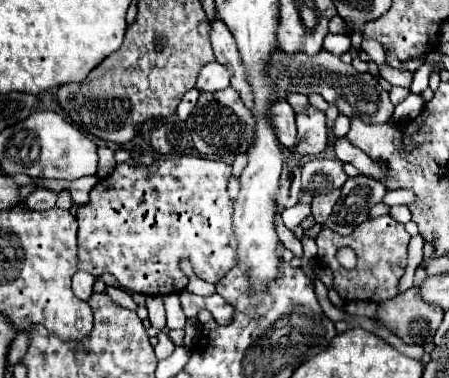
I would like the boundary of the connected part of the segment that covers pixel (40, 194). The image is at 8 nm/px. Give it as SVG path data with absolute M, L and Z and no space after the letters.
M37 188L37 190L33 190L33 192L27 196L25 206L27 206L29 210L43 212L43 210L53 208L55 202L57 202L57 194L55 194L53 190L49 190L49 188Z

